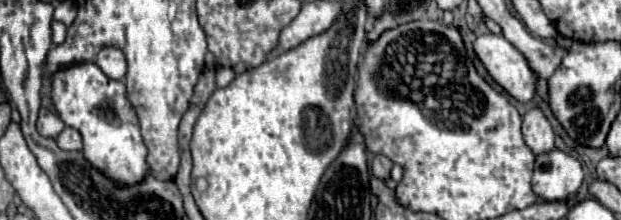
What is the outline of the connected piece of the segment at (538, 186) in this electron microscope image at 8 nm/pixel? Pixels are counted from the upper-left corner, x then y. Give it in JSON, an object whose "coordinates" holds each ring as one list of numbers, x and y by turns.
{"coordinates":[[561,149,541,153,535,159,533,191,543,201,565,201,581,187,583,167,581,163]]}

